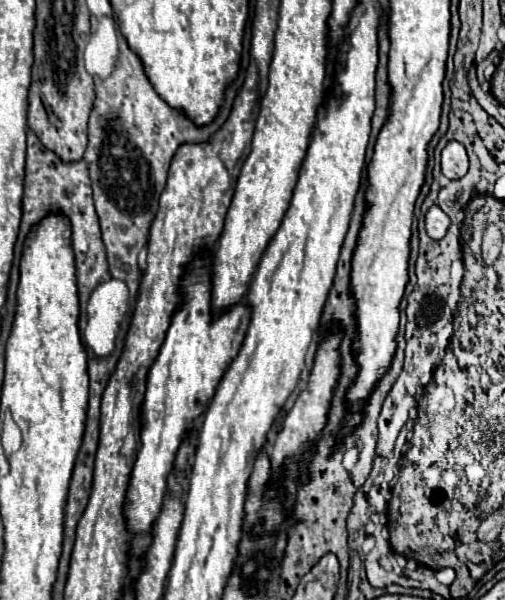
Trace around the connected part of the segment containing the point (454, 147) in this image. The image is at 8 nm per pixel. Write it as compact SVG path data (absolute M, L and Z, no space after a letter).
M448 141L448 145L442 149L442 173L448 179L460 179L468 171L468 155L462 143Z

